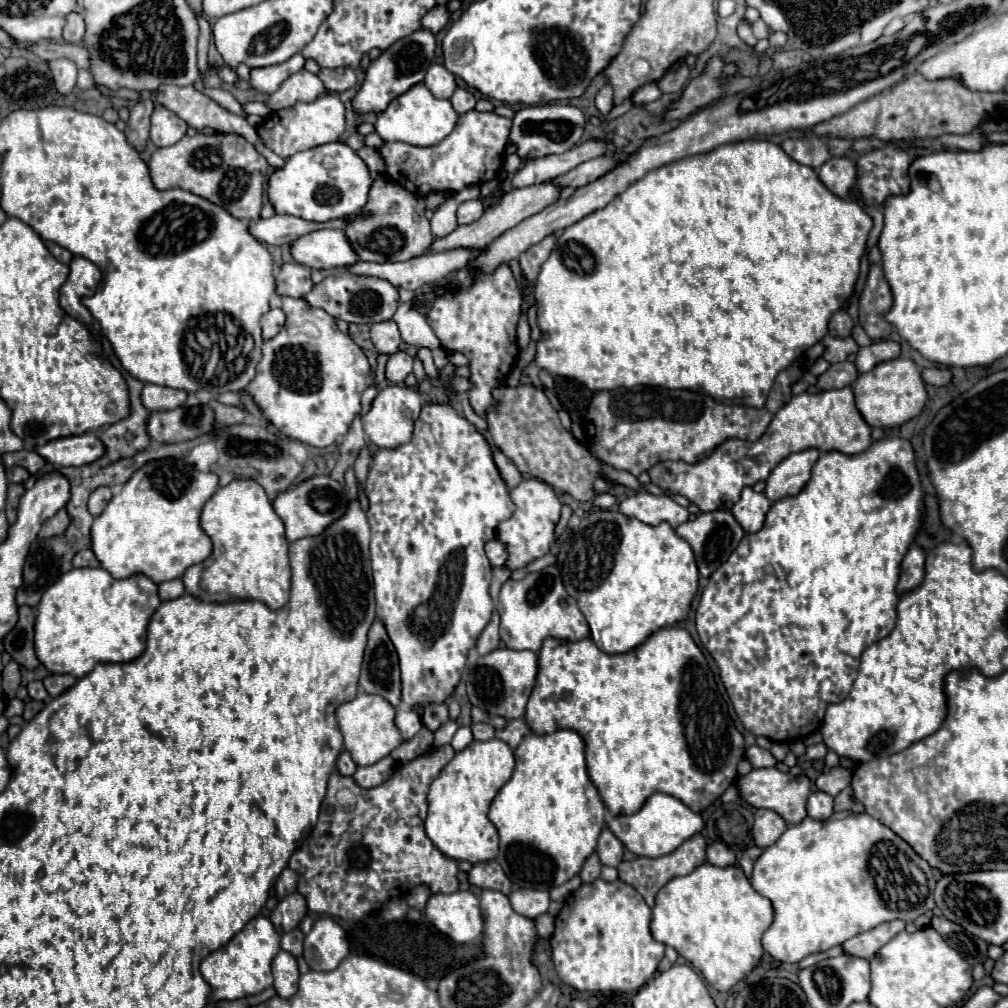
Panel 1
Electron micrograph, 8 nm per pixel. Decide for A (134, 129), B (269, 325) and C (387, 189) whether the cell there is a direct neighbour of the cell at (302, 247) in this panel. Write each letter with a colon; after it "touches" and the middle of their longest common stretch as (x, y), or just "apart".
A: apart
B: apart
C: touches (350, 245)

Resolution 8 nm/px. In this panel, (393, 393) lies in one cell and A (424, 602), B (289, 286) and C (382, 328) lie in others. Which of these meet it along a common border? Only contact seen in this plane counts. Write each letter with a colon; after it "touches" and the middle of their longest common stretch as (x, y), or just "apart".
A: touches (411, 434)
B: apart
C: apart

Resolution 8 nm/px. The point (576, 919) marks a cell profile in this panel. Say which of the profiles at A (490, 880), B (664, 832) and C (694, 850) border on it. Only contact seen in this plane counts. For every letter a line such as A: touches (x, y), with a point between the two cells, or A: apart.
A: apart
B: apart
C: touches (636, 890)

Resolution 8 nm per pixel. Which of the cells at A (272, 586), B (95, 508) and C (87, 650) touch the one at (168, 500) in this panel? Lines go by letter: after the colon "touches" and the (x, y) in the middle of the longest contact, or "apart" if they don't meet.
A: touches (205, 533)
B: touches (106, 505)
C: touches (129, 576)

